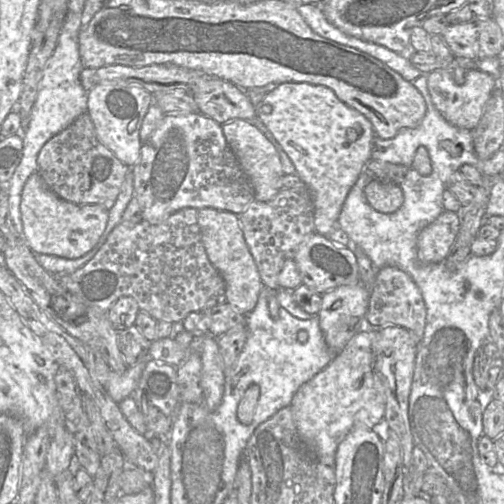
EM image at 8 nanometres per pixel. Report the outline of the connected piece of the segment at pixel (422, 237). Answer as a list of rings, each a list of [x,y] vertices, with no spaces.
[[[443,211],[423,228],[417,239],[419,261],[424,264],[443,262],[456,241],[459,226],[459,213]]]

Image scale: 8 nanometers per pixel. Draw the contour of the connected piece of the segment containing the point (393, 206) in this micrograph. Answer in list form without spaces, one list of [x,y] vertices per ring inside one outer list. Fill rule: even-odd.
[[[373,179],[365,186],[365,196],[370,206],[380,213],[393,213],[403,204],[404,196],[399,185]]]

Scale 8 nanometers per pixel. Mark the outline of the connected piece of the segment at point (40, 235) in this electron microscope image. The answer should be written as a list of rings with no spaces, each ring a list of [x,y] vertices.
[[[37,172],[33,173],[24,185],[20,212],[23,237],[35,254],[71,259],[82,257],[98,243],[108,221],[108,210],[103,205],[77,205],[65,201],[47,187]]]

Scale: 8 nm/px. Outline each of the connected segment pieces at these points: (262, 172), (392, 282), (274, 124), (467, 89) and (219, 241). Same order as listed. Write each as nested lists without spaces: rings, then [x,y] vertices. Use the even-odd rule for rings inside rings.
[[[233,119],[221,126],[230,149],[235,154],[239,165],[253,187],[254,199],[266,202],[274,198],[281,190],[281,178],[285,174],[280,157],[274,146],[248,120]]]
[[[385,266],[376,271],[369,296],[366,325],[366,328],[400,326],[408,330],[419,344],[426,325],[426,307],[420,290],[406,272],[395,266]]]
[[[285,82],[278,84],[273,90],[271,90],[264,96],[260,105],[257,106],[257,118],[268,128],[275,140],[282,147],[284,152],[293,163],[297,171],[297,175],[309,190],[314,206],[315,232],[323,236],[328,236],[336,227],[338,227],[338,217],[347,198],[347,195],[358,180],[360,174],[363,172],[368,162],[371,160],[373,140],[375,138],[375,131],[371,121],[356,109],[351,108],[350,106],[342,102],[330,88],[323,85],[309,84],[306,82]],[[350,128],[355,129],[359,134],[359,137],[354,142],[351,142],[347,139],[347,132]]]
[[[477,68],[439,69],[427,75],[432,102],[442,116],[454,126],[473,130],[479,123],[484,107],[495,88],[497,80]]]
[[[201,208],[198,210],[197,219],[209,261],[225,281],[226,303],[242,314],[249,314],[257,304],[263,283],[244,240],[239,216],[230,211]]]

